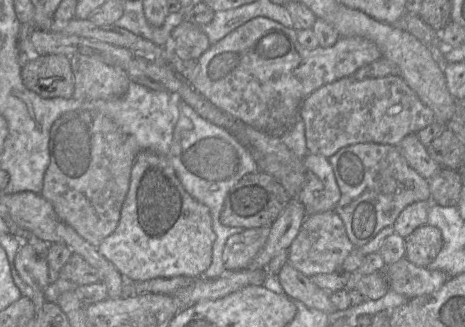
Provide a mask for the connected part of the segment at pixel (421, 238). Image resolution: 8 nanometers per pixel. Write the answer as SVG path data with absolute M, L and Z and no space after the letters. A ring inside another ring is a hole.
M424 224L405 238L405 258L416 266L427 267L443 247L440 229Z

